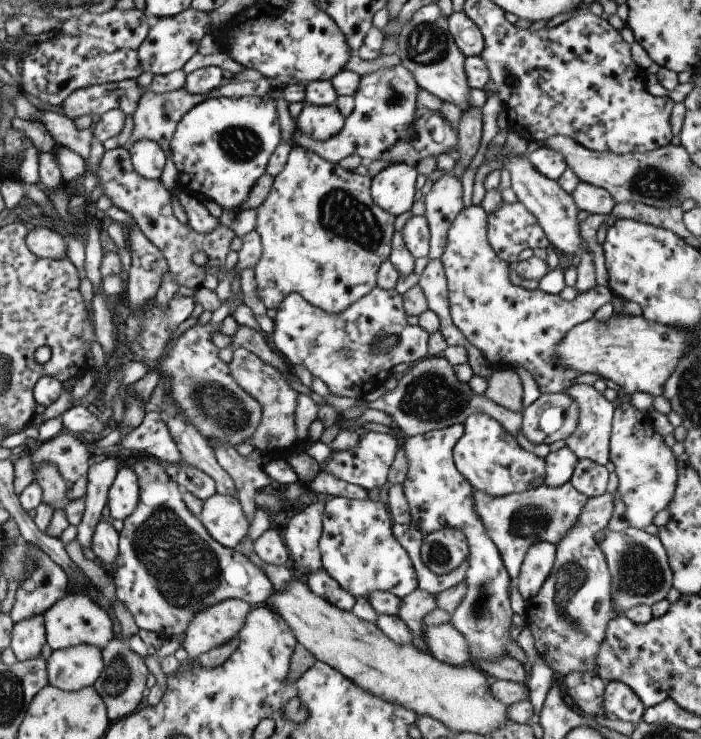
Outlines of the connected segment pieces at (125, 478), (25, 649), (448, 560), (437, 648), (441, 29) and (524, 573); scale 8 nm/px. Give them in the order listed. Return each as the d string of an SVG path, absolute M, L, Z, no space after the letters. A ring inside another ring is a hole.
M129 467L120 468L107 494L111 519L126 520L132 514L140 498L138 476Z
M43 614L13 624L9 647L18 662L36 658L40 655L44 644L46 644L46 639Z
M444 528L425 535L421 544L422 562L442 576L458 568L469 555L470 544L462 530Z
M452 623L426 626L424 642L427 650L438 660L442 660L452 666L467 664L472 657L466 638Z
M436 3L419 8L410 20L400 28L398 32L397 55L402 66L410 70L414 80L420 88L424 88L431 94L435 94L443 102L452 102L461 110L468 110L468 94L470 86L466 72L464 72L464 60L466 57L449 31L448 17L442 13Z
M542 540L528 548L518 575L518 590L522 598L529 600L536 596L544 580L550 576L555 558L556 547L552 542Z

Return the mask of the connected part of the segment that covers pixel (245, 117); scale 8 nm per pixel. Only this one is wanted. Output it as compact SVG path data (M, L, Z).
M271 92L236 99L210 97L184 115L170 140L170 158L178 170L176 183L192 195L204 194L222 210L238 211L256 180L266 173L271 154L281 142L278 111Z

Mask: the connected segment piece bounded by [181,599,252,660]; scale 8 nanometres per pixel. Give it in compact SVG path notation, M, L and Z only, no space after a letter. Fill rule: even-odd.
M228 599L214 606L210 606L210 608L206 608L194 616L190 624L188 624L185 632L186 636L184 636L184 641L181 644L186 649L190 660L194 660L201 653L208 652L212 648L216 648L216 646L226 644L234 636L239 636L240 629L251 609L251 604L243 600Z

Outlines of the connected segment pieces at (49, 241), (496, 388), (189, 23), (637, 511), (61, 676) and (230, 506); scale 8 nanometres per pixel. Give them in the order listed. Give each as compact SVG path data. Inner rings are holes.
M38 227L26 234L26 246L40 258L67 258L68 244L62 234L46 227Z
M513 369L497 370L488 378L488 387L483 394L494 404L499 404L508 410L522 413L522 382Z
M192 8L184 9L176 16L162 16L154 26L150 27L146 40L138 48L138 62L142 70L152 72L154 75L170 74L184 68L184 64L198 52L201 38L210 32L210 14L198 12Z
M622 388L617 392L616 401L619 406L614 408L612 424L610 426L609 460L614 463L615 472L618 476L618 492L626 506L626 520L630 527L644 530L653 523L654 516L672 502L676 494L676 476L678 460L672 454L672 450L664 443L664 437L654 431L648 414L632 407L632 394L628 394Z
M76 644L52 651L45 663L49 684L65 691L93 686L103 674L102 647Z
M218 493L204 501L199 519L216 542L231 549L238 548L250 528L240 501Z

